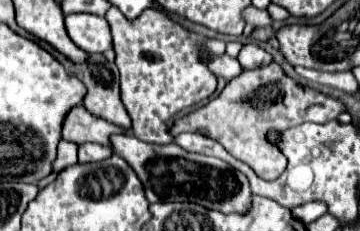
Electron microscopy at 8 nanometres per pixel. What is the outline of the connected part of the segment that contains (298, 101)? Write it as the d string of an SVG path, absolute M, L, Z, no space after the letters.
M270 63L260 69L242 71L234 77L224 91L212 99L206 107L200 107L180 119L168 129L172 137L184 131L202 133L218 141L230 155L248 163L258 177L272 181L272 143L266 139L270 129L288 129L306 121L306 109L312 105L328 105L332 99L316 89L302 87L290 79L280 65Z

